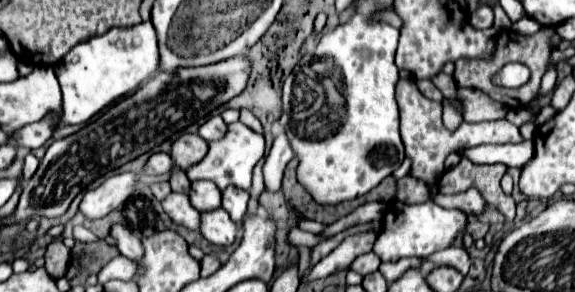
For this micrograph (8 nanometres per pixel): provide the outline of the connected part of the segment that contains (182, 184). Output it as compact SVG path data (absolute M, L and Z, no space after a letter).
M172 168L170 170L170 186L174 192L182 192L182 194L188 194L190 190L190 180L186 176L186 172L180 172L180 168Z

